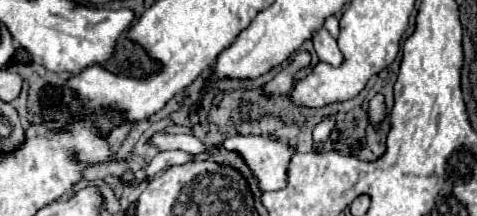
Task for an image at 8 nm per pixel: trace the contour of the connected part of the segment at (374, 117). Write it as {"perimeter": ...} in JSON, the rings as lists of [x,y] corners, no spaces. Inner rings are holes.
{"perimeter":[[[375,95],[369,103],[369,119],[373,125],[379,125],[385,117],[385,101],[383,101],[383,95]]]}

